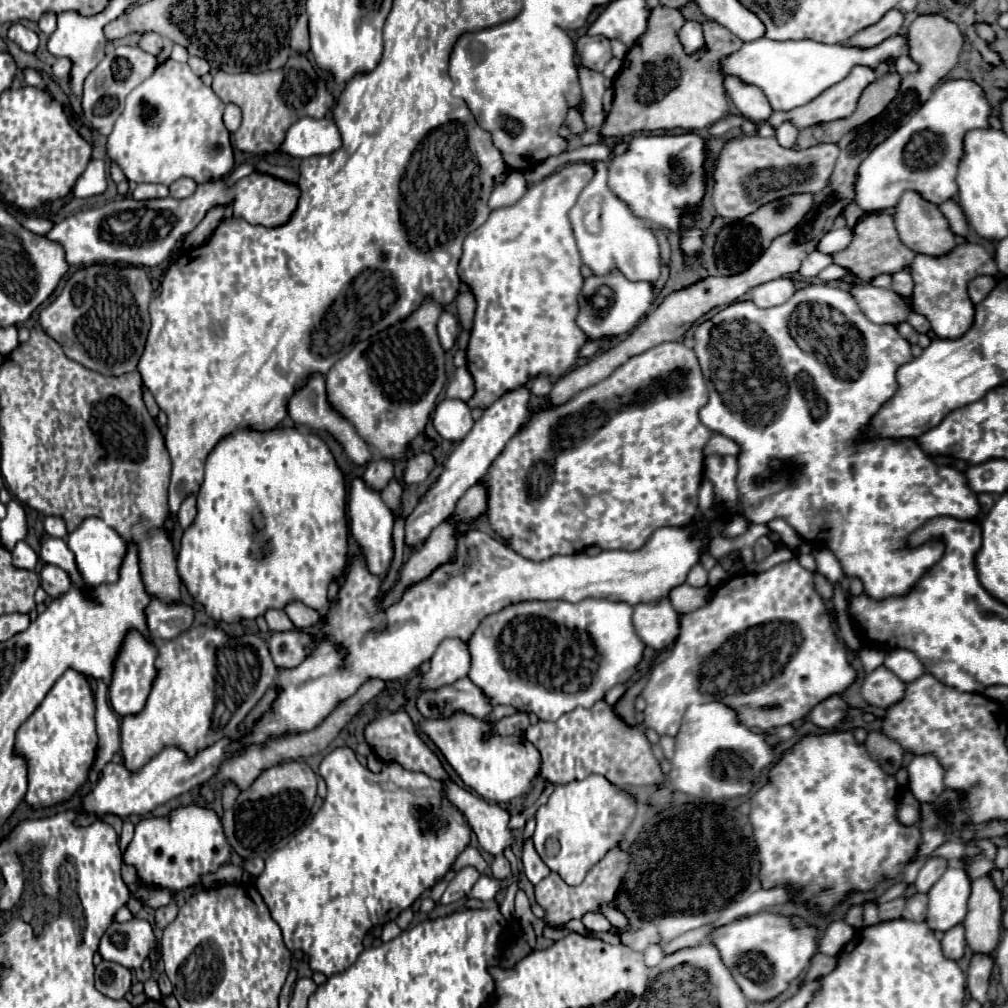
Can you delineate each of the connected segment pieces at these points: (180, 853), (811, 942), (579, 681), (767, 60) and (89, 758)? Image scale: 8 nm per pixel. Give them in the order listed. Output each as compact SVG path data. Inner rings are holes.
M189 803L173 809L167 817L143 817L123 851L123 863L135 867L143 885L171 891L173 901L181 907L189 897L203 891L203 875L231 863L231 845L221 829L221 817L211 807Z
M757 913L713 929L709 939L719 949L725 967L733 973L733 979L739 983L745 997L763 1003L783 993L809 965L809 959L817 949L815 935L817 931L797 917L787 919L773 913Z
M583 599L579 603L567 603L567 601L525 601L525 603L515 603L515 605L509 605L505 609L501 609L499 613L493 613L489 617L485 617L481 621L481 625L475 629L475 633L471 635L469 639L469 653L471 653L471 671L469 671L469 679L483 689L483 693L491 699L493 705L511 705L515 707L517 711L521 713L535 713L539 719L543 721L557 721L561 715L573 711L575 707L591 707L595 701L603 699L605 693L617 685L617 683L625 683L633 677L635 673L635 667L637 663L641 661L643 657L643 649L645 649L645 643L637 637L635 629L633 629L633 623L631 623L631 617L633 617L633 607L629 603L615 603L615 601L609 601L609 599Z
M895 35L885 39L875 47L851 47L851 45L827 45L819 41L771 41L771 39L757 39L751 43L743 43L743 47L733 53L731 57L723 59L721 69L727 75L735 75L749 85L757 85L763 89L765 97L775 111L791 111L813 101L831 85L843 81L853 65L865 65L869 69L879 69L879 65L887 63L889 71L893 71L895 61L901 57L901 51L909 47L907 35Z
M69 669L47 693L39 709L19 727L17 751L29 763L29 789L25 801L31 807L47 807L67 801L87 779L97 749L95 701L87 679Z

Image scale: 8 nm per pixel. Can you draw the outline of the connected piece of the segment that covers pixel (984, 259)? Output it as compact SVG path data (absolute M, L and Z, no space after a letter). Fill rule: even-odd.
M977 243L957 245L955 251L943 257L917 255L911 265L911 277L915 281L911 307L915 313L929 319L931 329L941 339L961 337L973 323L973 303L967 295L967 283L979 275L997 275L993 257Z

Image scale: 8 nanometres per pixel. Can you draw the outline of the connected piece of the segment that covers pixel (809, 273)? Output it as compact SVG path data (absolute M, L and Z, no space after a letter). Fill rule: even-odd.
M811 253L809 257L805 257L805 261L801 263L801 269L799 269L799 275L801 277L815 277L821 269L825 269L827 265L831 265L833 259L829 255L821 255L821 253Z

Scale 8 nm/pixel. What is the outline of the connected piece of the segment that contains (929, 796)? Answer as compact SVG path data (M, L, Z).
M917 755L907 767L909 771L909 791L917 801L927 803L937 799L945 791L945 769L933 755Z

